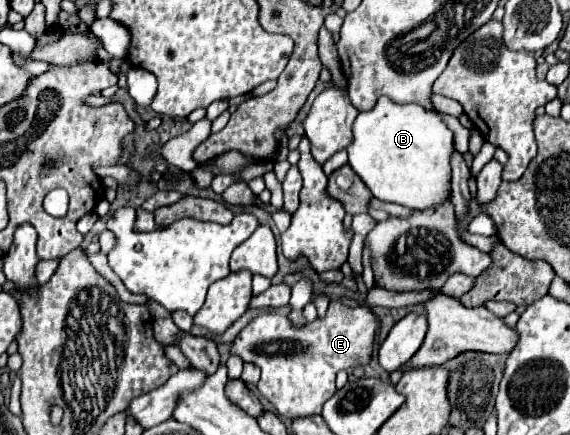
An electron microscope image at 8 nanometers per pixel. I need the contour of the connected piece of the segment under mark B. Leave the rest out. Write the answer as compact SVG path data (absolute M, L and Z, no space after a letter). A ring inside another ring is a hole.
M380 98L368 112L360 112L354 122L354 142L348 146L350 166L370 188L372 196L400 204L408 210L428 210L444 204L450 196L450 158L454 134L446 128L436 110L420 104L396 104Z

